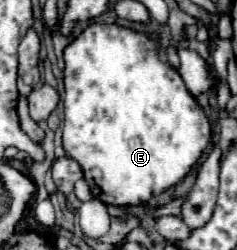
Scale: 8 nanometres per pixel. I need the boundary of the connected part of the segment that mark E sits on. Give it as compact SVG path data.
M90 24L86 26L66 48L64 48L64 119L62 125L62 145L66 154L70 158L74 158L82 172L84 178L94 194L96 200L104 202L104 204L112 204L112 206L120 206L120 208L128 208L128 206L144 206L148 204L148 200L152 196L158 196L174 186L178 186L186 174L192 170L192 166L200 160L204 148L210 142L210 122L204 114L204 110L198 106L196 98L190 96L190 92L186 90L180 74L176 68L172 68L168 62L164 62L160 58L160 40L154 38L150 32L142 32L142 30L134 30L130 26L122 26L122 24Z

